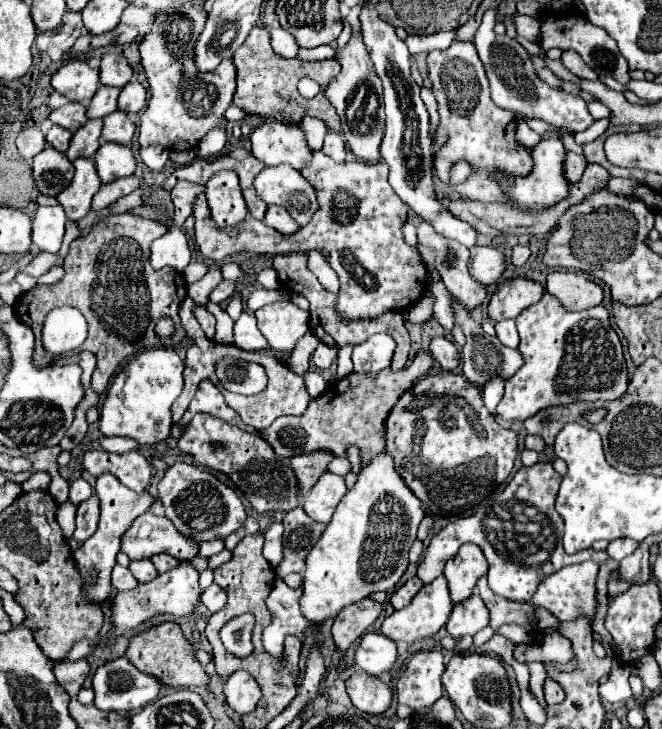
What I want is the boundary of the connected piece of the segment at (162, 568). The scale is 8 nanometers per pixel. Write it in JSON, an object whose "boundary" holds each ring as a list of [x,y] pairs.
{"boundary":[[[167,553],[153,555],[153,557],[151,557],[151,561],[153,561],[153,565],[157,567],[157,571],[159,571],[159,573],[165,573],[165,571],[169,571],[169,569],[173,569],[173,567],[177,567],[177,565],[181,563],[179,559],[175,559],[175,557],[167,555]]]}

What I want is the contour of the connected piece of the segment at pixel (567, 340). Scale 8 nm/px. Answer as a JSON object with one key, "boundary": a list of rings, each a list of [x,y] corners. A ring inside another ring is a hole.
{"boundary":[[[545,293],[539,303],[527,307],[515,321],[525,365],[505,383],[505,395],[497,405],[501,419],[523,421],[549,405],[617,399],[625,393],[629,381],[627,365],[603,305],[569,313],[555,297]]]}

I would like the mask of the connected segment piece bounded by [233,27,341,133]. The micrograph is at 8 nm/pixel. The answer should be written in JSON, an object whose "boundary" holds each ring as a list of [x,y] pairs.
{"boundary":[[[255,27],[247,41],[235,51],[233,63],[237,67],[237,91],[233,97],[233,103],[241,109],[245,109],[251,115],[271,115],[275,119],[287,121],[287,119],[299,119],[303,115],[319,117],[327,123],[327,127],[335,133],[341,131],[339,115],[335,113],[335,107],[331,107],[331,101],[323,95],[323,91],[313,97],[305,99],[297,91],[297,81],[303,77],[311,77],[319,85],[327,85],[335,75],[339,75],[341,67],[337,59],[325,59],[325,61],[301,61],[301,59],[283,59],[279,57],[271,47],[271,35],[265,27]]]}

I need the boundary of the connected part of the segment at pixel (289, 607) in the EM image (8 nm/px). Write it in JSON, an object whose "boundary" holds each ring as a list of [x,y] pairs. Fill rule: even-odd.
{"boundary":[[[277,578],[267,597],[267,607],[271,611],[271,623],[263,631],[263,647],[273,657],[283,655],[283,643],[287,635],[305,641],[305,633],[313,627],[309,619],[299,609],[302,588],[289,589],[285,582]]]}

